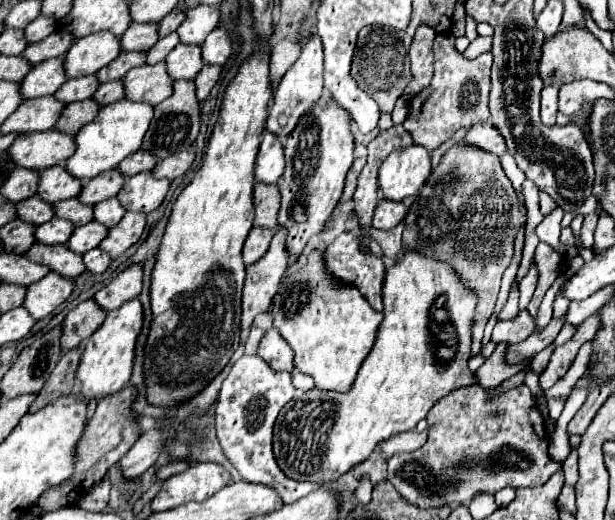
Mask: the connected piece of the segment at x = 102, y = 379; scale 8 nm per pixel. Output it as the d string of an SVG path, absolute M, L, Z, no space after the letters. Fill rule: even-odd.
M135 297L123 303L119 309L107 313L103 325L85 341L81 365L77 369L77 379L81 381L81 395L87 401L93 397L111 395L129 383L135 363L135 345L137 337L141 335L141 329L143 329L143 305Z

